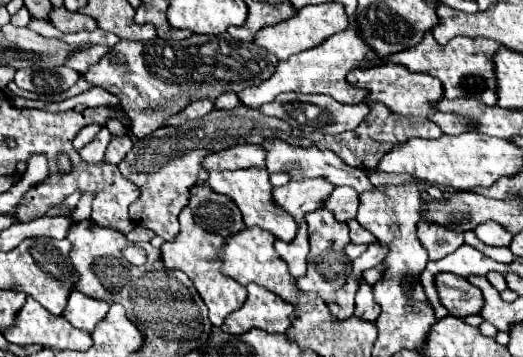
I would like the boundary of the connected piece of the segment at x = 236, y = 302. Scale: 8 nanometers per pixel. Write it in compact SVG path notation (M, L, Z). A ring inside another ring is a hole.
M188 210L180 212L180 234L172 244L162 246L162 262L168 270L180 270L188 274L188 278L194 282L198 294L202 296L204 304L208 306L208 318L214 326L220 326L224 318L242 306L246 300L246 288L242 284L236 284L234 278L224 276L220 272L222 260L220 260L220 250L224 248L224 238L220 234L208 234L206 230L200 230L200 226L194 224L194 218Z

